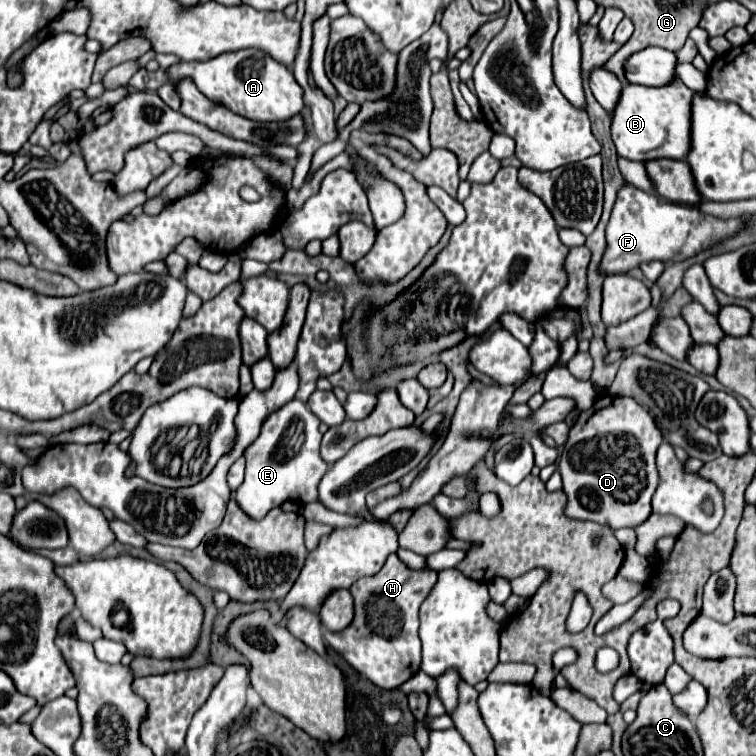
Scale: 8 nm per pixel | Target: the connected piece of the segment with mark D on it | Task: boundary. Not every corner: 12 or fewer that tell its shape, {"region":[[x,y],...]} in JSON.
{"region":[[600,397],[560,457],[566,513],[644,523],[662,435],[634,399]]}

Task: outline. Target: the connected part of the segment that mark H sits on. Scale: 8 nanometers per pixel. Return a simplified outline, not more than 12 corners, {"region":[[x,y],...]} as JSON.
{"region":[[392,553],[350,587],[326,641],[376,687],[420,669],[418,609],[434,571]]}

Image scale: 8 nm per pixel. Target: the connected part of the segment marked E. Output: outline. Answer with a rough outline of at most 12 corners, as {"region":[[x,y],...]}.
{"region":[[298,399],[244,453],[238,507],[262,519],[316,501],[328,467],[318,417]]}

